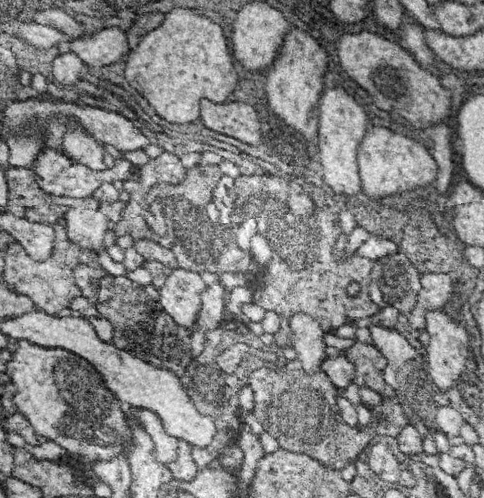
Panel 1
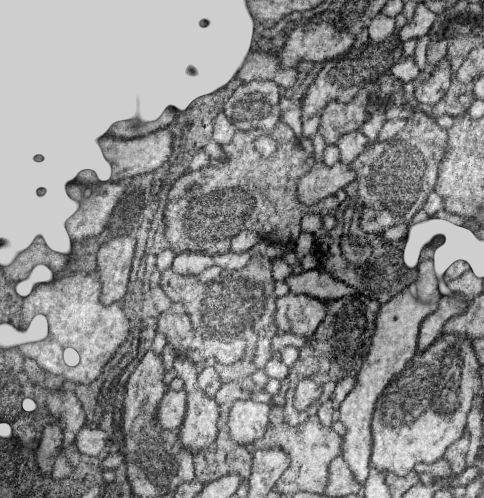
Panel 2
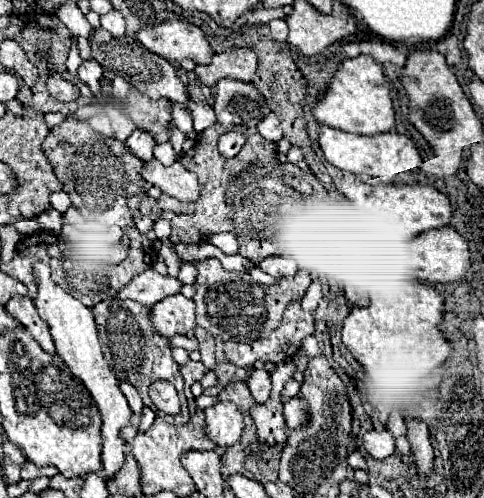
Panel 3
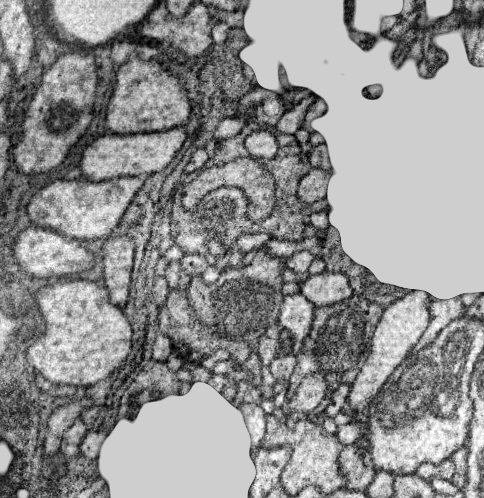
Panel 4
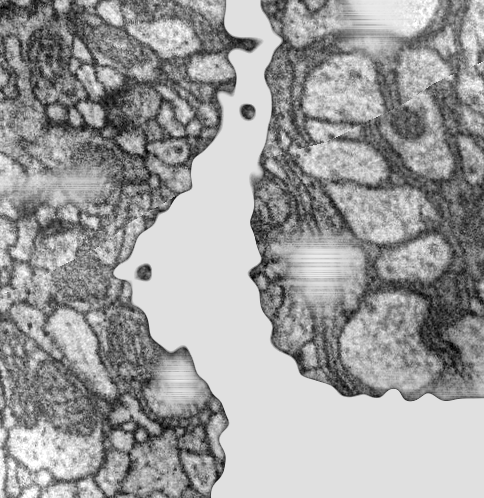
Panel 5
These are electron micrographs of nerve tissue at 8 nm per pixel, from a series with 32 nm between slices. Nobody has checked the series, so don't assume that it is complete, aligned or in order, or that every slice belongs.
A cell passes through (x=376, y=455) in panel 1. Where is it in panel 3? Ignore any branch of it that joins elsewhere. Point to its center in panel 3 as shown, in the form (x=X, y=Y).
(x=63, y=91)

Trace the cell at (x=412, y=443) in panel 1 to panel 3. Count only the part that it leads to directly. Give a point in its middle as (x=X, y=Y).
(x=89, y=73)

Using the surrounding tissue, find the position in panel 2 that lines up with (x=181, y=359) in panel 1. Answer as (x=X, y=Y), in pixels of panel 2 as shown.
(x=363, y=304)

